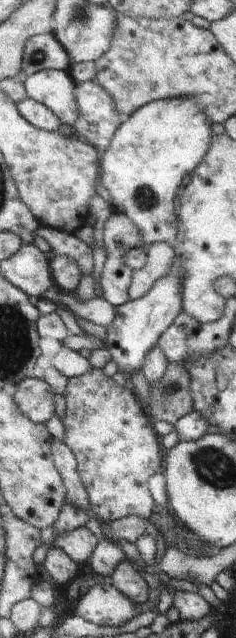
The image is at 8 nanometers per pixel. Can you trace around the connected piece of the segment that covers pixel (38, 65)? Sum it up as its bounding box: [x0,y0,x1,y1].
[22,32,72,76]

